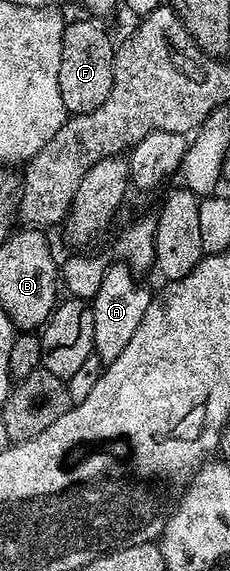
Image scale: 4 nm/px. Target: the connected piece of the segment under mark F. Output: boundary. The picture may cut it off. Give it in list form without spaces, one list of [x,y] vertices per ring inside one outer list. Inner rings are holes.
[[[76,19],[67,24],[62,37],[62,61],[58,69],[58,89],[62,89],[62,105],[72,115],[94,113],[106,97],[110,97],[110,85],[114,85],[112,53],[114,42],[99,27],[97,20]]]

